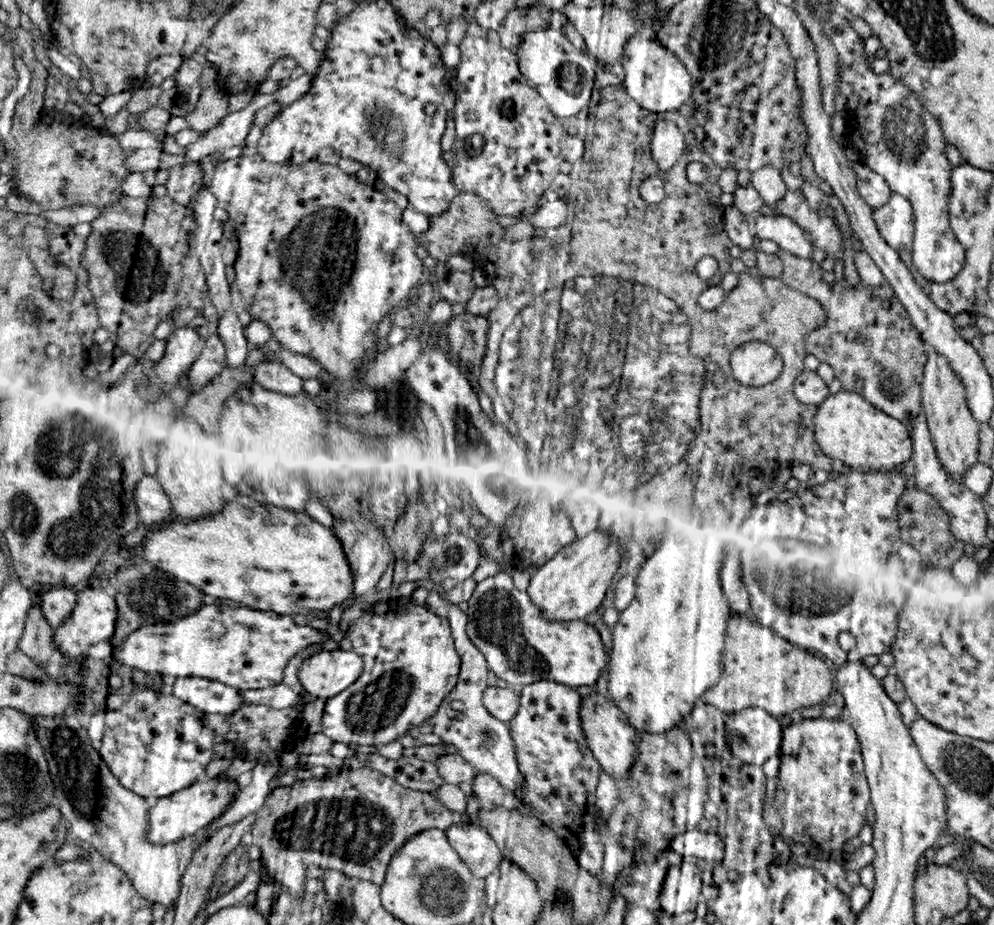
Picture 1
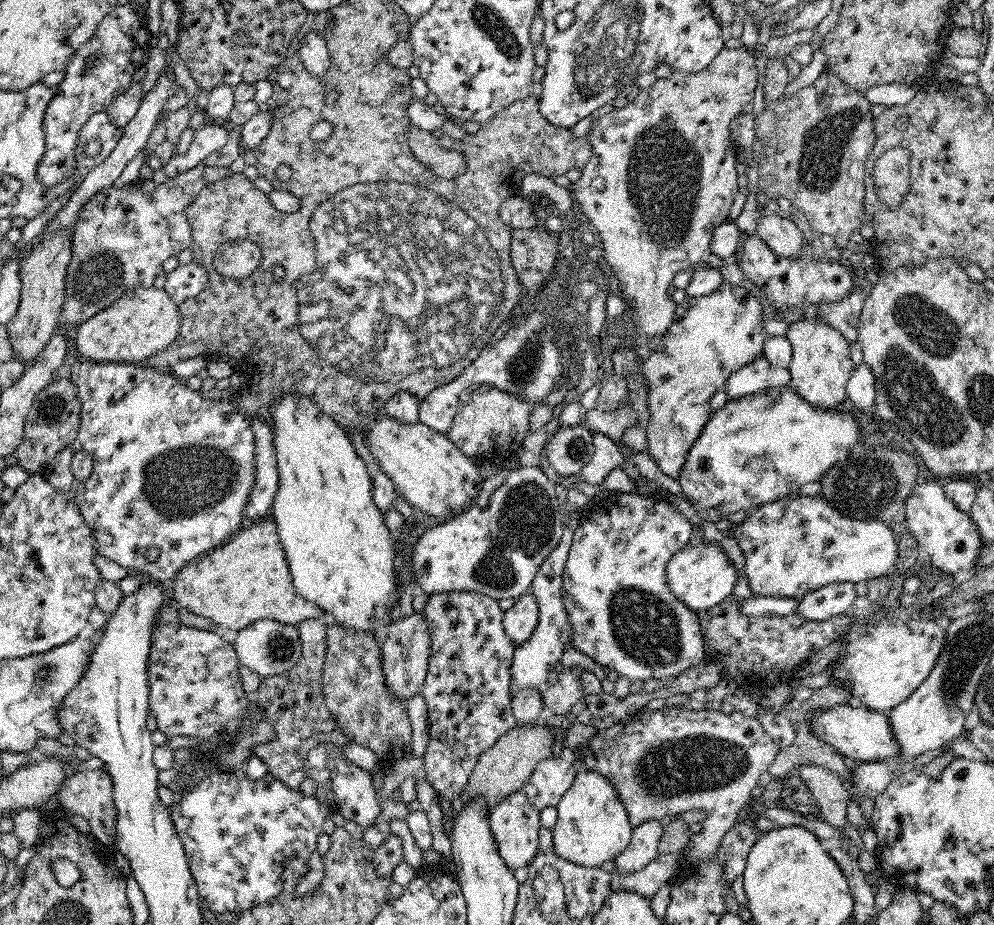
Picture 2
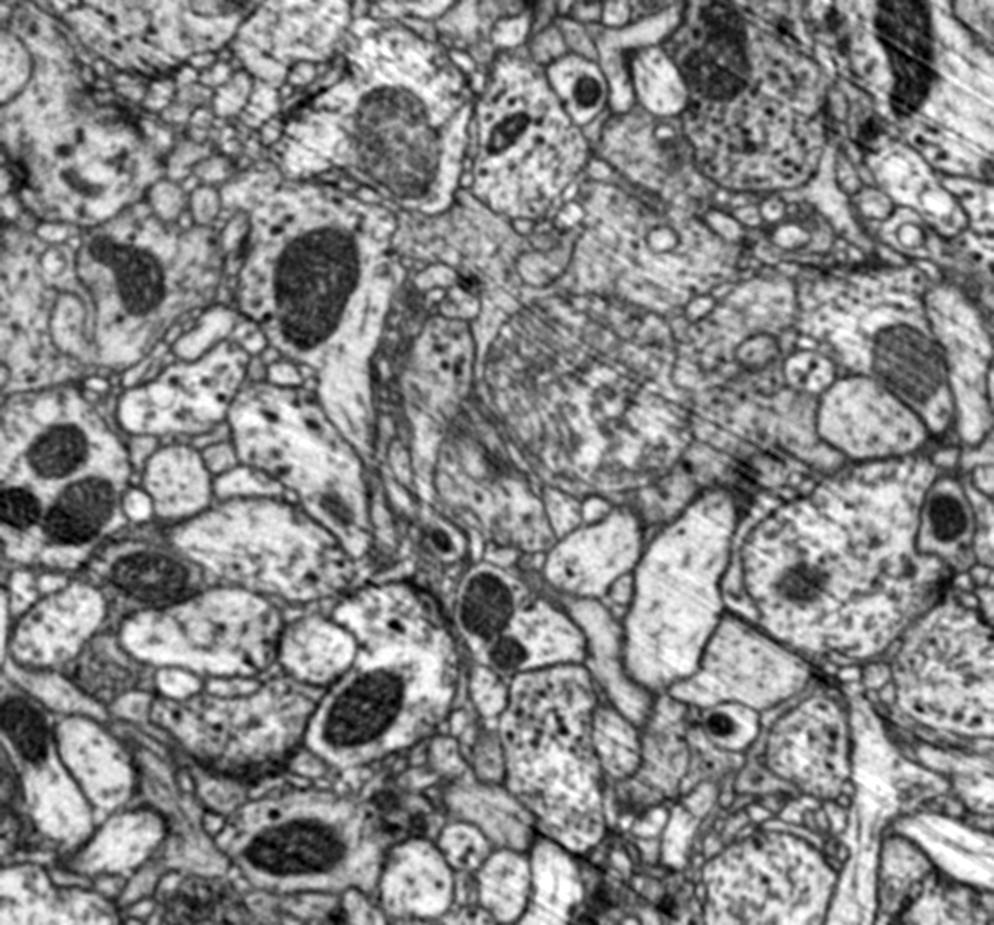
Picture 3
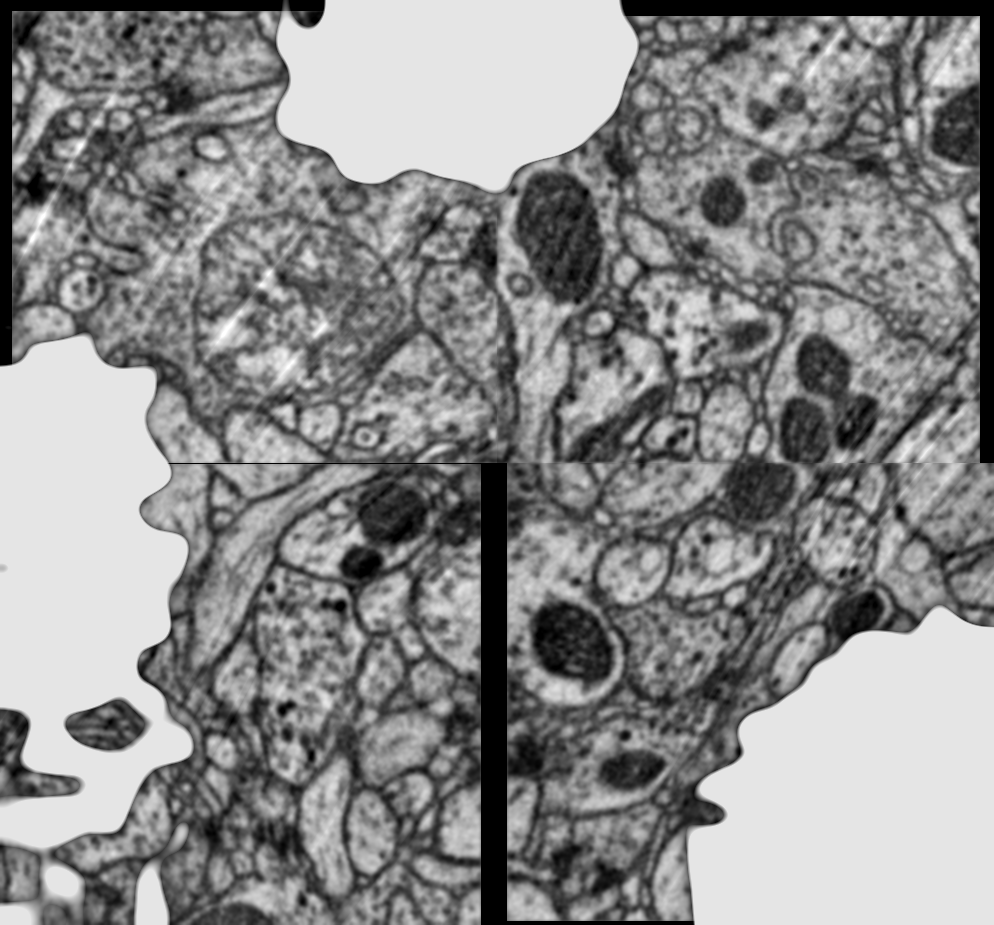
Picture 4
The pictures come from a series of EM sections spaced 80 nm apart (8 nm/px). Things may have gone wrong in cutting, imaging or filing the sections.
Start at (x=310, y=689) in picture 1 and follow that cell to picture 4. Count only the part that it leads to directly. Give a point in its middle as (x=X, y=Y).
(x=631, y=572)

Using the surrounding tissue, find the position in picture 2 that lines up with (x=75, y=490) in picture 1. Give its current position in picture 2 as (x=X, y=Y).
(x=930, y=370)

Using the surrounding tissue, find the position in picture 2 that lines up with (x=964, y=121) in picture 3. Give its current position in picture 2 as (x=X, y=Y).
(x=36, y=15)

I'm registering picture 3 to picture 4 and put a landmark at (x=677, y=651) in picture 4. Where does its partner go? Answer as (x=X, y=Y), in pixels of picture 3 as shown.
(x=243, y=732)

